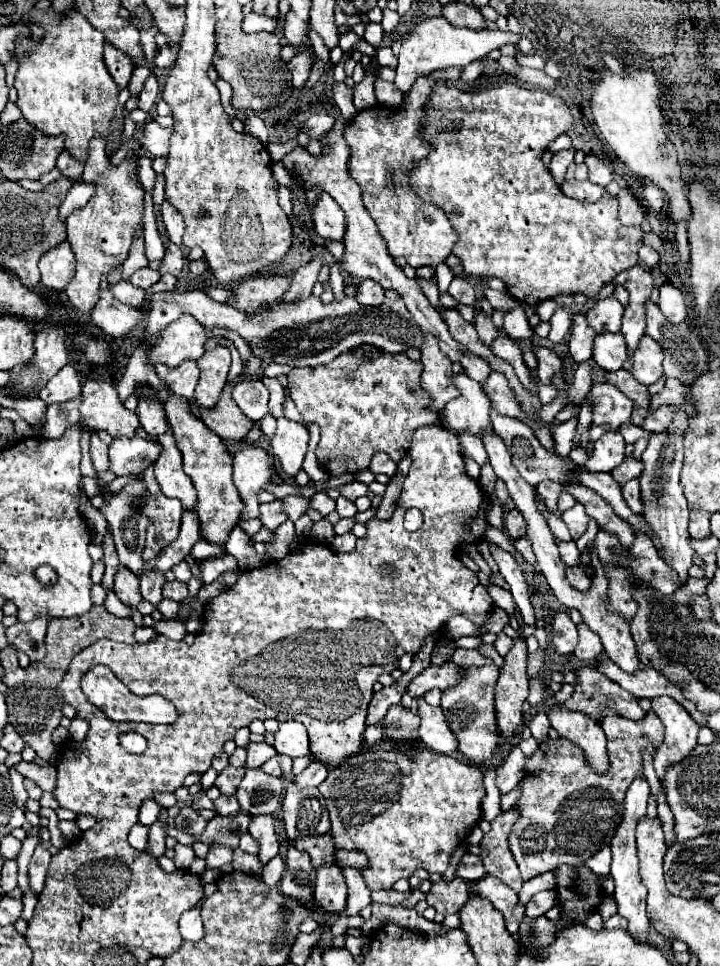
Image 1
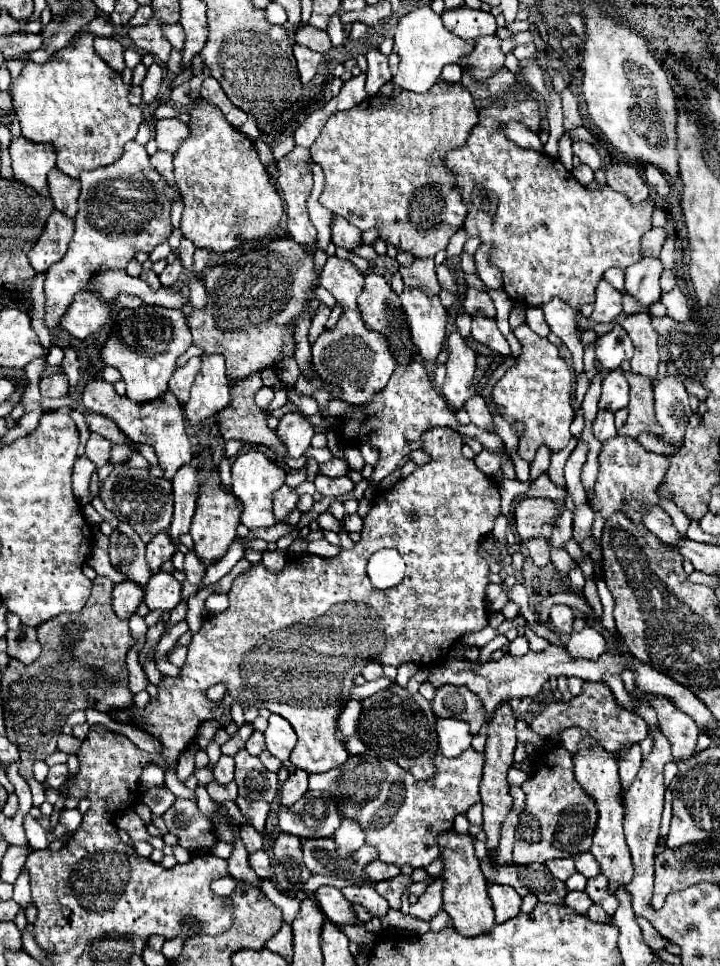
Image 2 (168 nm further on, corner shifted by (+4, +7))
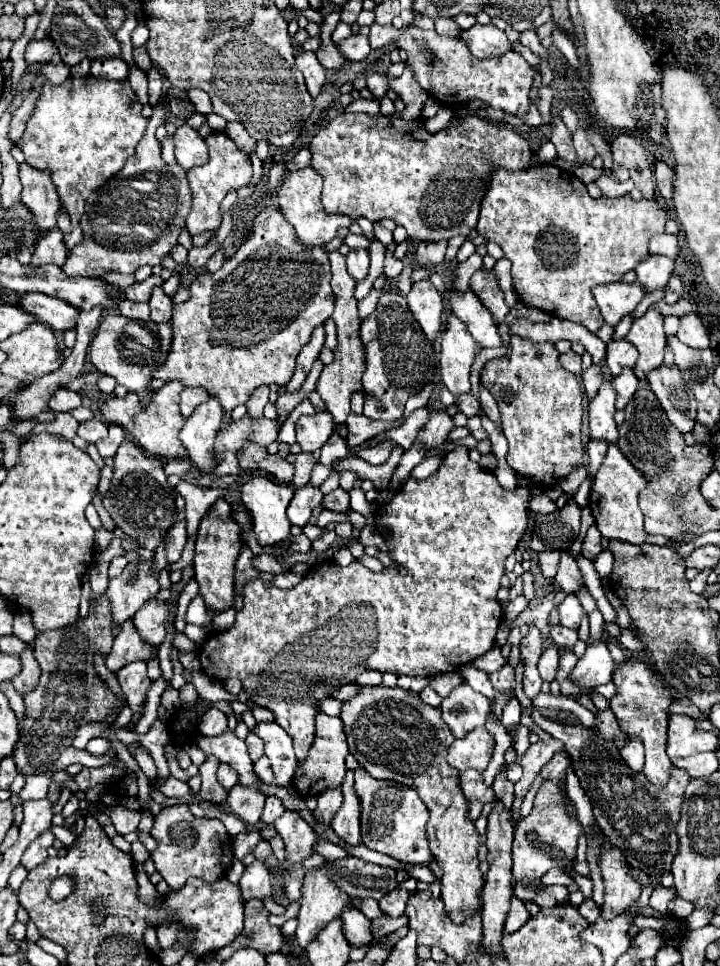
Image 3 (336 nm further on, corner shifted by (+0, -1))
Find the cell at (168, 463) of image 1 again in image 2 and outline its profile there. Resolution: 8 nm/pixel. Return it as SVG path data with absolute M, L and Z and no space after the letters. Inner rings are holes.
M94 380L90 382L84 392L82 392L82 406L88 412L94 414L102 414L110 420L114 420L118 424L118 428L134 442L144 442L144 444L152 444L158 456L158 464L160 470L164 472L166 480L172 480L174 474L186 466L186 462L190 462L194 458L192 452L192 444L188 440L186 428L184 428L184 412L180 402L174 398L174 394L168 390L166 394L162 394L160 398L156 398L154 402L144 402L144 404L136 404L132 400L128 400L126 396L118 396L114 386L106 380Z

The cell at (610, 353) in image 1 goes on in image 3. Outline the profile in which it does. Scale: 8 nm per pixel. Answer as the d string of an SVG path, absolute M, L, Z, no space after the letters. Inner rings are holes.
M612 340L606 350L606 366L612 372L612 376L618 376L622 368L634 368L638 358L638 350L626 340Z

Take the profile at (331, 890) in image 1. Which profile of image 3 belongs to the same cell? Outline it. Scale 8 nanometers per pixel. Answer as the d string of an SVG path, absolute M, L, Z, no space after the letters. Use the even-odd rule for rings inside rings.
M344 908L340 914L342 926L344 926L344 936L352 946L370 946L374 940L370 920L356 908Z

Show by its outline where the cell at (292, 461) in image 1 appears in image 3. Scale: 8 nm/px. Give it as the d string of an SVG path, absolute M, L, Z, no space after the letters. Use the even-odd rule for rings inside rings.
M328 410L312 416L300 416L296 422L296 442L302 446L304 452L322 448L332 432L332 414Z

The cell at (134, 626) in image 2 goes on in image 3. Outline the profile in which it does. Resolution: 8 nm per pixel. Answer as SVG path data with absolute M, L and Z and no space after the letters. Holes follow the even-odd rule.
M132 662L128 666L124 666L118 672L118 682L124 690L124 696L128 700L128 706L132 708L132 720L126 726L126 730L134 730L138 718L140 718L140 710L142 710L142 702L146 700L146 692L150 688L150 678L146 674L146 664L144 662Z

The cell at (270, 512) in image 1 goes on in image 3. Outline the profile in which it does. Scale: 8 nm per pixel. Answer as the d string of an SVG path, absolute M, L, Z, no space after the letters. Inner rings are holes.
M304 486L304 488L298 488L296 492L294 492L294 498L292 498L292 502L290 502L290 506L288 506L288 518L290 518L290 522L294 524L294 526L304 526L304 522L308 522L308 518L310 518L310 514L312 514L312 510L316 508L316 506L320 506L320 502L322 502L322 492L320 492L320 488L314 488L314 486Z

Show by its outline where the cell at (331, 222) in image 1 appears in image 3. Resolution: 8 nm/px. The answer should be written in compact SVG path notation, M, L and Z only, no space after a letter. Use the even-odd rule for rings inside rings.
M350 250L350 254L346 256L346 266L350 276L356 282L362 282L368 276L368 266L370 266L368 250Z

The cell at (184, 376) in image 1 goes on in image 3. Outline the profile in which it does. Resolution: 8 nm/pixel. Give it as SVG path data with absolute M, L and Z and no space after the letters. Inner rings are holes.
M186 388L182 392L182 402L180 402L182 416L188 418L192 414L192 410L196 410L196 406L200 406L202 402L206 402L206 398L208 398L206 390L202 390L202 388Z

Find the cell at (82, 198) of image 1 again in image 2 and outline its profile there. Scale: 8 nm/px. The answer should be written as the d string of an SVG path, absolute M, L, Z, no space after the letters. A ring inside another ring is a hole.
M54 210L46 222L44 234L38 238L34 248L28 252L32 268L40 274L46 274L54 262L66 256L72 234L74 234L74 220Z

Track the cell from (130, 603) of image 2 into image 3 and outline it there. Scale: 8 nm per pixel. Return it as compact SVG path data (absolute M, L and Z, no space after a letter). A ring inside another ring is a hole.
M128 620L122 624L122 632L114 638L114 646L112 646L110 654L106 656L106 668L110 672L118 672L120 668L124 668L130 662L136 662L136 660L148 662L150 658L154 658L152 648L142 642L142 638L134 630L132 622Z

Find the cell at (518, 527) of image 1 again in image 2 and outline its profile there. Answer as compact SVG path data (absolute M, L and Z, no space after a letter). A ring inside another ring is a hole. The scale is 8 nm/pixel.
M522 498L514 510L514 528L520 540L548 538L556 516L556 504L548 502L546 498Z

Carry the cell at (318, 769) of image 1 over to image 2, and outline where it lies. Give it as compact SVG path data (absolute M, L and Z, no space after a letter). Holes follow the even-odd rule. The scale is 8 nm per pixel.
M294 768L288 780L282 784L282 806L292 806L296 800L304 796L308 790L308 772L302 768Z

